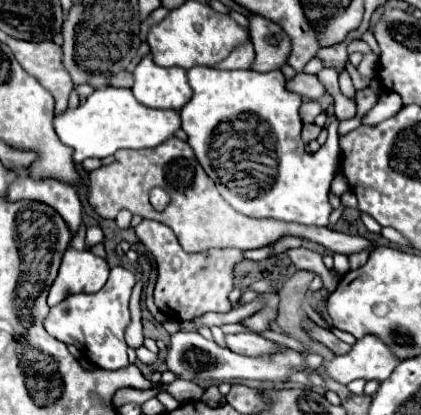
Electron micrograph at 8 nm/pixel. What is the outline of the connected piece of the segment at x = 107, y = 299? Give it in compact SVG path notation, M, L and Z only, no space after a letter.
M113 267L105 287L93 295L71 295L59 305L51 307L45 329L51 337L63 341L65 345L75 345L89 363L105 371L117 371L127 367L127 343L123 339L125 327L131 321L129 315L129 297L135 285L135 275L123 267Z

